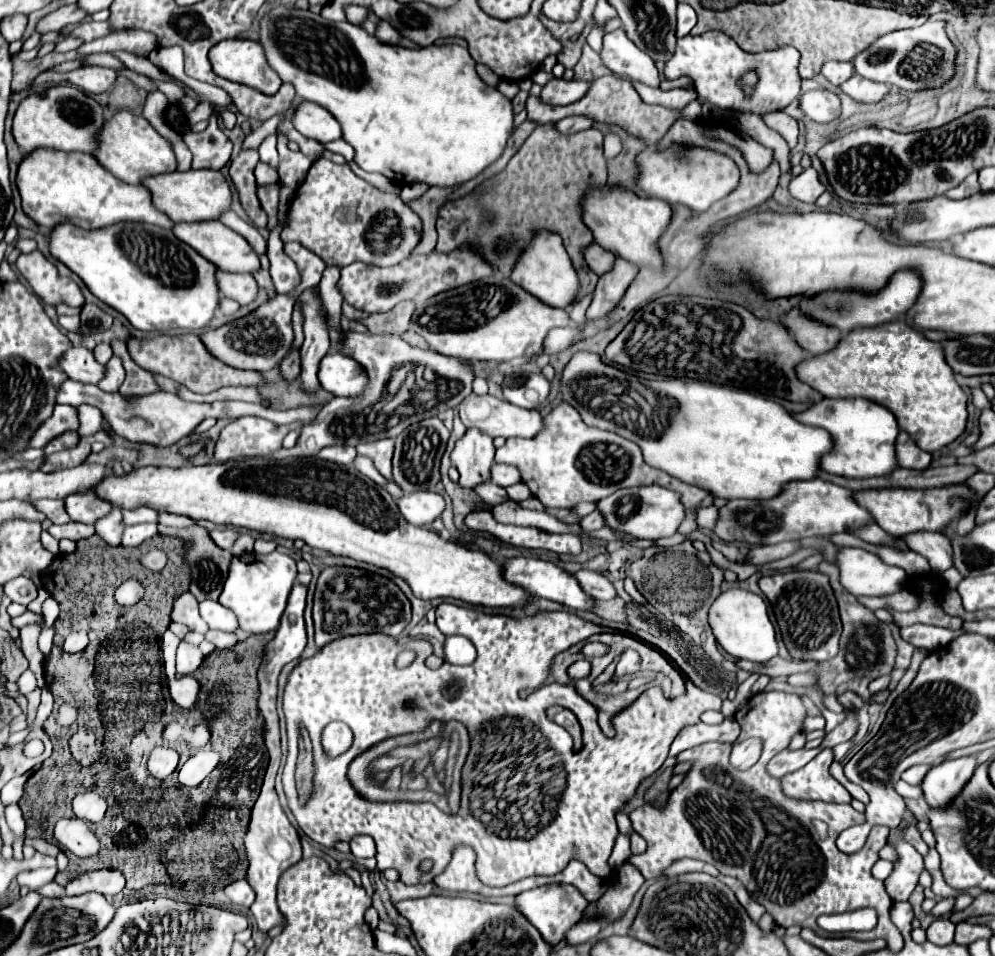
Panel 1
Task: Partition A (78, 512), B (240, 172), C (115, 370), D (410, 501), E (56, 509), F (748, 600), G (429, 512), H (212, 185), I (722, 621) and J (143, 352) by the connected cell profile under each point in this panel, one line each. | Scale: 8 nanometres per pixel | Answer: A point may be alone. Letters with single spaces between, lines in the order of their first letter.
A
B
C
D G
E
F I
H
J

